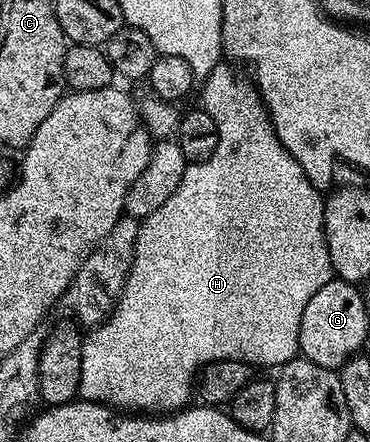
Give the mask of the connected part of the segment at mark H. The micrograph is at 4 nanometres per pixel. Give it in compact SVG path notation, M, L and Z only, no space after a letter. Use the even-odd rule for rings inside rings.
M218 65L214 71L209 74L200 84L201 87L201 103L200 106L207 112L211 113L211 117L215 117L215 125L217 126L217 144L215 145L215 153L211 153L211 157L207 157L202 163L189 163L183 173L183 181L179 181L179 189L175 189L175 193L171 193L171 198L163 201L163 205L159 205L159 209L155 209L155 213L151 213L146 219L140 220L141 228L139 229L139 237L135 245L135 253L133 254L133 264L129 270L129 281L125 285L124 291L121 292L110 316L103 323L98 323L84 336L81 348L83 349L83 373L79 373L79 395L80 398L89 399L93 403L105 403L109 407L124 409L129 413L172 413L181 410L182 407L190 406L192 395L195 395L195 380L198 378L201 368L206 367L208 363L218 363L221 359L239 359L242 361L254 361L253 359L278 359L278 364L284 365L290 363L295 358L298 358L301 346L299 345L299 321L303 321L303 309L307 309L307 301L311 301L311 297L315 297L315 293L319 293L319 289L323 289L323 285L327 285L329 279L334 278L333 266L331 265L331 257L327 249L327 241L325 240L325 199L322 192L315 186L311 185L311 181L303 173L303 169L299 169L299 161L295 161L295 157L291 157L291 153L287 153L287 149L283 149L283 145L279 141L279 137L275 133L273 123L269 120L269 113L265 110L265 105L261 101L261 94L257 92L256 86L248 78L240 79L235 72L232 71L232 66Z

